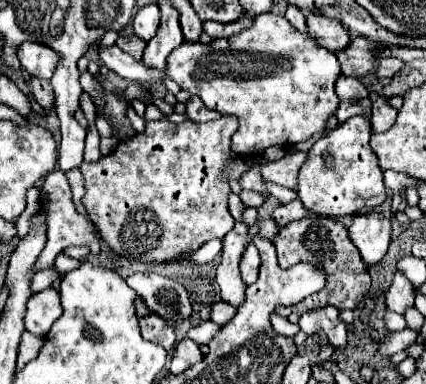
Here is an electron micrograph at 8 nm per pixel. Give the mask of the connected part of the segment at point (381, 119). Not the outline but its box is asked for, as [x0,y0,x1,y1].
[371,96,397,134]

